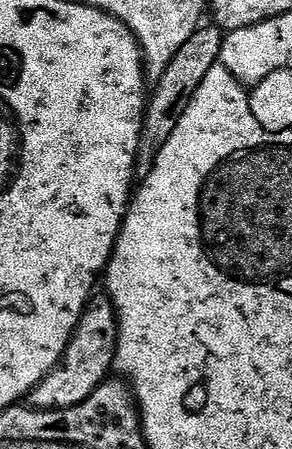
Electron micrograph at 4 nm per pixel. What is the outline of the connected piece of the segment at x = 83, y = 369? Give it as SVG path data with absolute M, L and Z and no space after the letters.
M104 293L93 294L80 315L78 325L59 365L31 392L31 406L37 411L57 411L89 399L99 389L100 384L109 378L113 370L117 334L116 311L112 307L112 300Z

